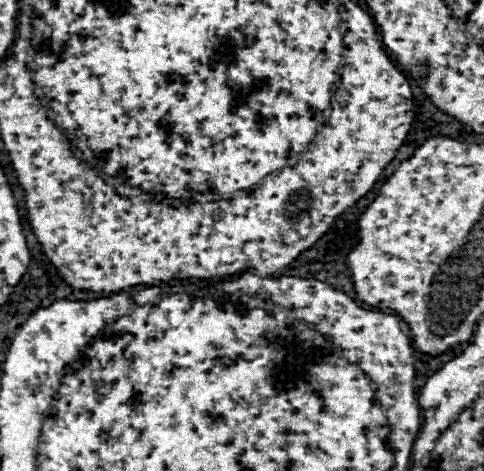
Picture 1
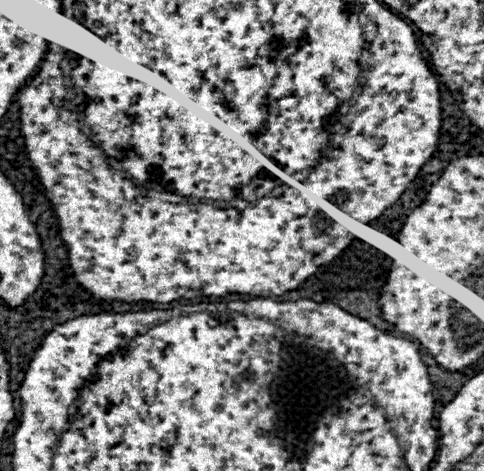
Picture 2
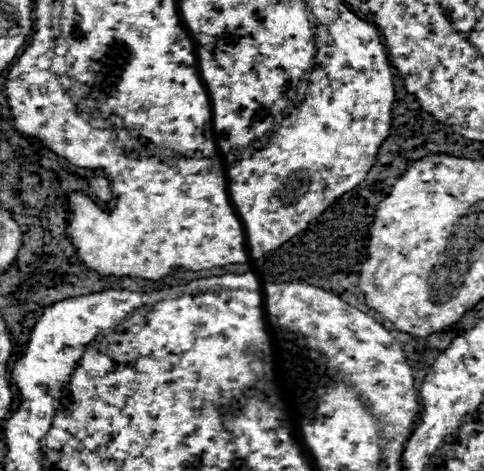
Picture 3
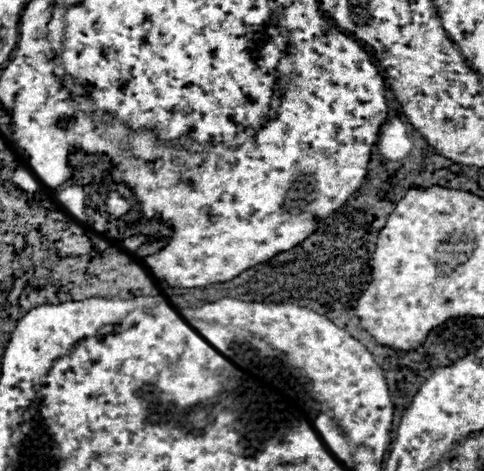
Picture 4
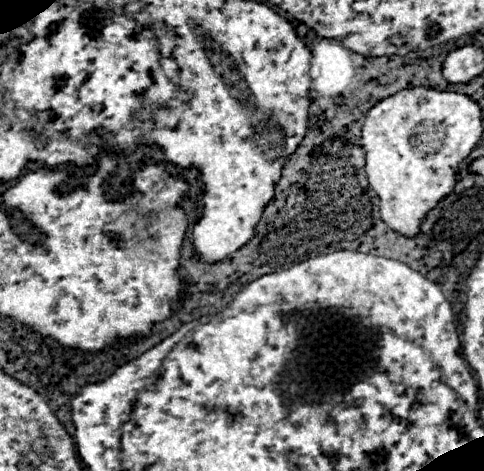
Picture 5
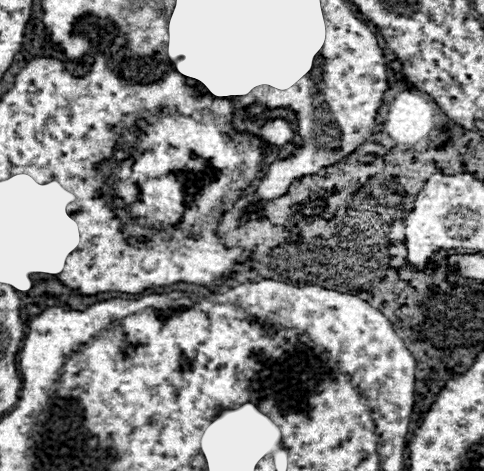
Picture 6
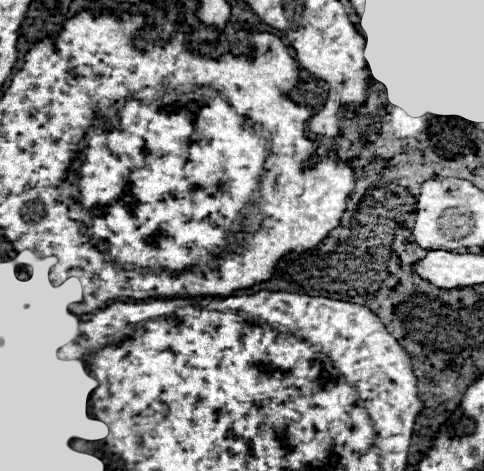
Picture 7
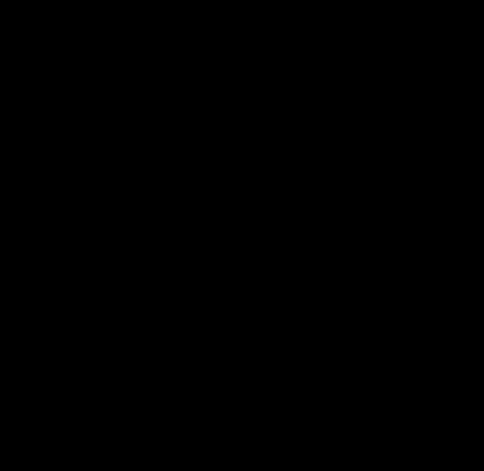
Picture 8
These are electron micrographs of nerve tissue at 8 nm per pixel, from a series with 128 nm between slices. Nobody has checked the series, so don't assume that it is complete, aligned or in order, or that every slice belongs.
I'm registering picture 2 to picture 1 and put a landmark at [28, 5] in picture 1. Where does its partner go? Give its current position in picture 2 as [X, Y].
[65, 5]

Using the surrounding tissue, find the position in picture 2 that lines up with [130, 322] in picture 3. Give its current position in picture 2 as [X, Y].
[138, 342]

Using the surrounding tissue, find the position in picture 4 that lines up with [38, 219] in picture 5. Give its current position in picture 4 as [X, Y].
[59, 155]

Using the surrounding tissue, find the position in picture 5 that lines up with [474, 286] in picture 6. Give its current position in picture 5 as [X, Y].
[460, 193]

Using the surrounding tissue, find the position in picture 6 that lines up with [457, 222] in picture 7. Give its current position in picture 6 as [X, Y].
[456, 223]

